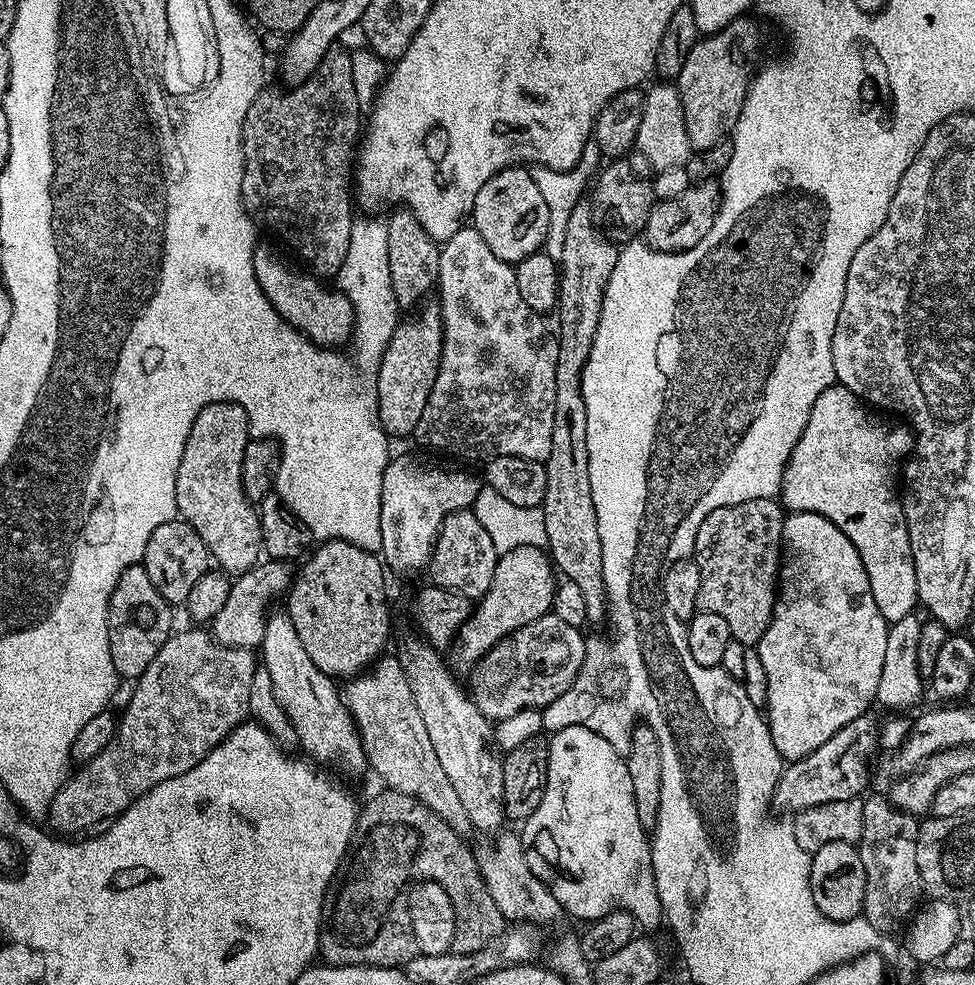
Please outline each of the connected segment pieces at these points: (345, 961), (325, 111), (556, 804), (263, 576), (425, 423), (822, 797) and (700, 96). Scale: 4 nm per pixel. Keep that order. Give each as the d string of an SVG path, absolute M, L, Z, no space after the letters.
M380 790L377 796L370 797L365 804L363 801L356 817L356 829L352 831L348 854L336 871L336 877L329 882L324 895L324 905L320 911L319 959L334 968L359 964L376 964L379 968L406 966L418 955L408 909L410 885L421 880L433 880L435 884L444 887L447 896L452 898L454 910L458 910L456 916L460 916L460 928L464 918L470 918L474 926L480 922L482 928L494 926L494 932L502 933L506 926L504 915L485 886L477 853L468 849L464 839L461 833L454 831L438 814L431 812L425 804L412 796Z
M333 46L306 82L289 87L287 91L277 102L276 108L254 106L246 110L240 139L244 155L240 200L252 223L257 226L264 223L290 251L297 252L301 260L299 263L309 264L304 266L310 269L311 275L334 278L340 273L342 262L346 262L349 249L350 230L354 223L350 169L362 136L362 106L358 102L358 94L354 94L352 52L343 46Z
M566 726L551 733L542 802L538 802L538 810L523 821L522 828L522 843L530 870L551 890L567 915L569 912L580 920L593 922L620 909L640 924L661 919L652 869L652 845L649 833L642 822L638 822L628 761L602 738L602 734L586 730L586 726Z
M268 558L257 563L249 572L239 573L232 580L232 589L222 610L218 610L218 614L210 621L212 639L218 644L225 644L227 648L259 649L267 624L266 617L270 612L268 603L275 596L283 597L294 579L293 569L288 568L291 567L285 561Z
M475 226L459 228L449 240L443 241L440 249L440 261L438 262L438 292L440 297L440 317L444 327L444 341L442 342L442 358L438 366L438 378L434 378L434 390L430 390L430 398L426 402L426 410L422 410L422 422L418 422L416 432L420 440L428 448L436 452L445 452L448 456L461 456L464 460L487 461L494 456L517 456L527 460L547 460L550 454L550 438L552 437L552 379L556 373L558 362L558 350L554 343L554 336L548 333L544 325L545 317L541 313L530 310L526 301L518 290L516 281L516 270L513 265L508 264L490 246L486 246L486 238L478 234Z
M865 714L854 718L842 730L838 730L818 750L806 754L801 760L791 761L780 773L776 789L772 794L771 807L780 812L795 814L826 802L842 802L861 795L860 791L868 784L868 759L874 748L874 733L877 721Z
M748 14L739 16L717 33L697 39L674 81L684 103L686 134L690 134L690 142L696 152L725 139L742 114L748 85L752 83L757 67L756 59L760 56L760 28L750 17Z

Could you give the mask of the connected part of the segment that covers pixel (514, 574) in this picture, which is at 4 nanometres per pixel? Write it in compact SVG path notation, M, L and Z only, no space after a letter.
M524 545L501 553L496 561L490 590L480 598L452 642L451 661L465 670L469 669L502 638L547 615L552 608L557 583L554 565L541 547Z

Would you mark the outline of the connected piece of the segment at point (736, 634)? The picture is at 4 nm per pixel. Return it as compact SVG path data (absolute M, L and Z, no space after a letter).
M754 498L734 506L722 506L706 514L702 526L698 526L694 559L702 574L702 586L698 590L699 611L719 614L726 621L726 626L730 626L732 639L746 646L759 644L776 605L785 515L779 499Z

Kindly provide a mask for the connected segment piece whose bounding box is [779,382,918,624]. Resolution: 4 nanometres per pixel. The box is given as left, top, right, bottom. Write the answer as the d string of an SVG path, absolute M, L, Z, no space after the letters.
M838 382L832 387L822 390L822 394L818 394L818 402L814 402L814 406L810 410L808 421L802 430L802 438L798 438L788 459L788 465L784 468L784 481L780 487L779 499L788 512L822 514L822 518L834 522L834 526L838 526L838 530L842 530L842 534L846 534L846 538L850 538L850 542L854 542L854 550L858 550L858 554L862 558L862 566L866 566L866 574L870 578L870 594L874 594L874 603L878 606L884 620L887 620L889 624L896 624L902 618L913 615L918 608L918 574L914 574L914 554L910 550L910 534L904 517L902 496L898 491L902 465L909 459L914 448L914 433L907 423L895 424L894 421L888 420L883 424L875 414L877 415L859 396L855 396L849 388L843 388Z

